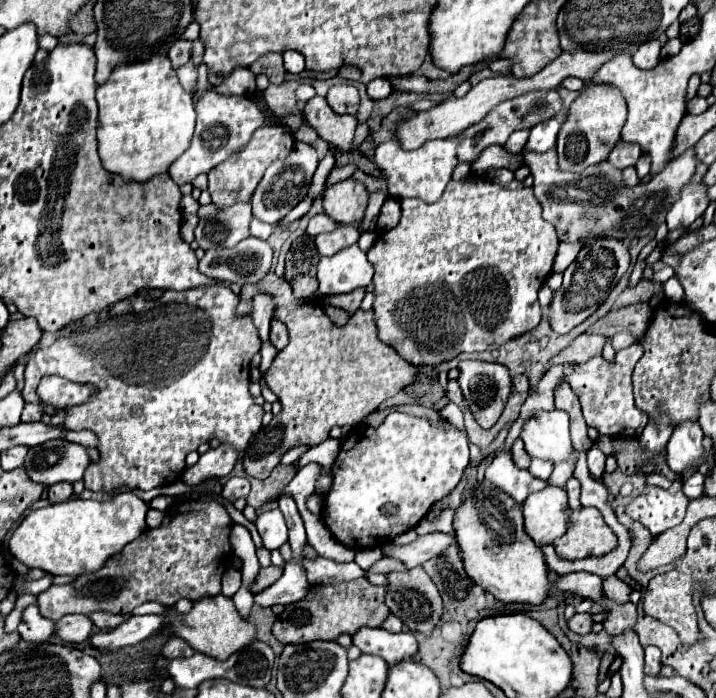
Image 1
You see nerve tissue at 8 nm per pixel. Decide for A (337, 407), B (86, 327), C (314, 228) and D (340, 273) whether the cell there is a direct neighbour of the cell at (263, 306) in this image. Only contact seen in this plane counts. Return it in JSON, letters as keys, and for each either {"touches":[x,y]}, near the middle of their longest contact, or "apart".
{"A":{"touches":[271,303]},"B":{"touches":[256,329]},"C":"apart","D":"apart"}

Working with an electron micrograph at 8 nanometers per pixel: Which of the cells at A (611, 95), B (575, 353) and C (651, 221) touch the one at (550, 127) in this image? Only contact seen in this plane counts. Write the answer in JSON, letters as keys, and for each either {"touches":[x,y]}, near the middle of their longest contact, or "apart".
{"A":{"touches":[559,128]},"B":"apart","C":{"touches":[540,152]}}

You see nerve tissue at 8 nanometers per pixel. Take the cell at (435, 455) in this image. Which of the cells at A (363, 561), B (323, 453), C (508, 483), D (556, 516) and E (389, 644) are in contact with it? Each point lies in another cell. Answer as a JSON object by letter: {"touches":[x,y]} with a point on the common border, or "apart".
{"A":{"touches":[368,547]},"B":{"touches":[336,459]},"C":"apart","D":"apart","E":"apart"}

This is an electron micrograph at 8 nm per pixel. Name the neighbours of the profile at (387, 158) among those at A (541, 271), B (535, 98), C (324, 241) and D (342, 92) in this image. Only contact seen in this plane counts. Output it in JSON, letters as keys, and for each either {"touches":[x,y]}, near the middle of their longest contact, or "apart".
{"A":{"touches":[425,200]},"B":{"touches":[455,148]},"C":"apart","D":"apart"}

